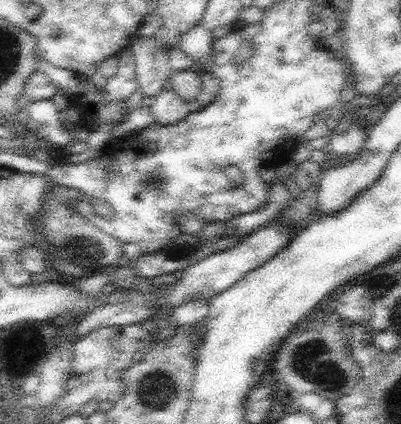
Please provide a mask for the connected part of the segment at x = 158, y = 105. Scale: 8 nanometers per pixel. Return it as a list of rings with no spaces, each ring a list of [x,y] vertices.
[[[168,86],[147,103],[155,116],[155,122],[162,126],[174,125],[191,113],[188,108],[189,102]]]

